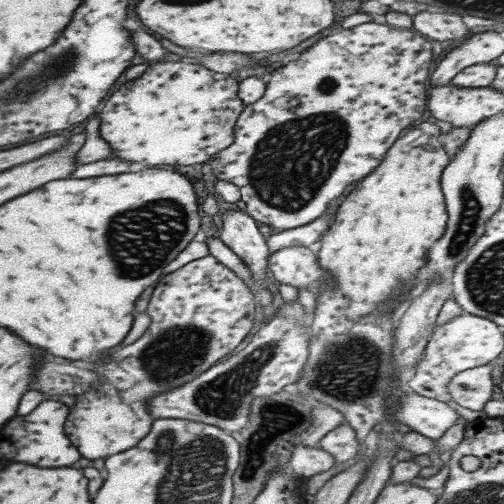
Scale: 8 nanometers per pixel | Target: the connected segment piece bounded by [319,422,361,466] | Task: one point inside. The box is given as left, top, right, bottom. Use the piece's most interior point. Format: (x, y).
(341, 443)

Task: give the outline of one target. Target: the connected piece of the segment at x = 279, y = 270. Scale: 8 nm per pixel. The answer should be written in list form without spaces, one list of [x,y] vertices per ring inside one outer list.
[[[283,248],[269,256],[269,272],[277,282],[291,284],[295,288],[309,288],[315,296],[319,294],[321,280],[329,280],[317,264],[317,258],[307,248]]]

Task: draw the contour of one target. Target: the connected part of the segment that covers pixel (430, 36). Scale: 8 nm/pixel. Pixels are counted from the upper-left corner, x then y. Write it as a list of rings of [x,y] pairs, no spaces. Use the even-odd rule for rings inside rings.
[[[419,12],[413,16],[415,32],[423,34],[427,40],[437,40],[443,46],[451,44],[453,40],[469,38],[469,28],[461,22],[457,14],[443,14],[443,12]]]

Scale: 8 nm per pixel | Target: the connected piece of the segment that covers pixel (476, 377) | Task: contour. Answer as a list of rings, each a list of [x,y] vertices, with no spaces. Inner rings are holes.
[[[497,360],[453,376],[449,382],[449,396],[453,398],[453,402],[473,412],[481,412],[493,394],[491,368],[495,366],[495,362]]]

